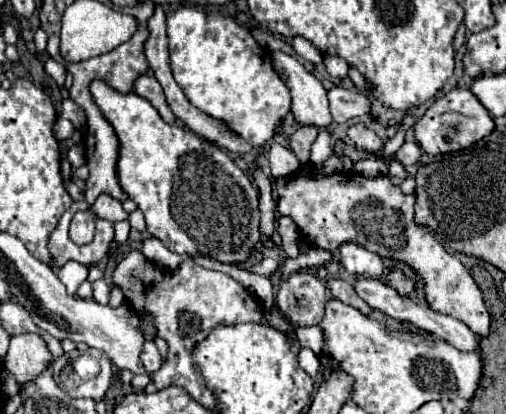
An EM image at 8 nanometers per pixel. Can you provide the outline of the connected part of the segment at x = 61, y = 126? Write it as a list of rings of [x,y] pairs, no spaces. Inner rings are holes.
[[[57,118],[53,132],[55,132],[55,138],[57,138],[57,140],[67,140],[67,138],[73,136],[75,128],[73,128],[73,124],[71,124],[69,120],[65,120],[65,118]]]

